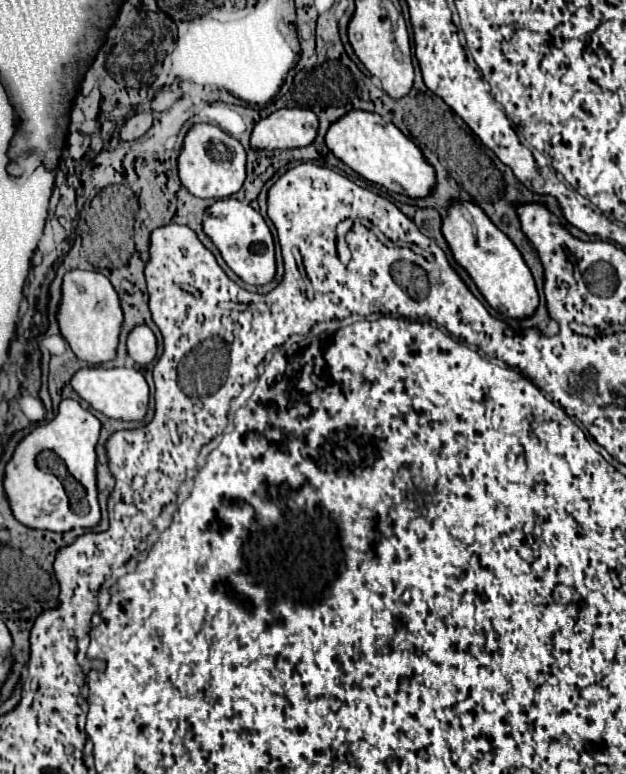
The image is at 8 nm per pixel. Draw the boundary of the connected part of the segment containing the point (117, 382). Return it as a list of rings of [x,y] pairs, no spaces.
[[[82,367],[78,369],[72,379],[72,389],[90,403],[92,409],[104,413],[106,417],[124,419],[124,421],[140,421],[146,413],[148,405],[148,383],[140,371],[134,367]]]

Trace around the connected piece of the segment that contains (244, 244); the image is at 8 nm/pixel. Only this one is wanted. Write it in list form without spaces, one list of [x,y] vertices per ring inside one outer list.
[[[232,197],[214,201],[204,213],[202,229],[212,239],[212,243],[218,247],[226,265],[242,281],[252,283],[252,285],[264,285],[264,283],[272,281],[272,277],[276,273],[272,233],[270,233],[266,221],[262,219],[262,215],[258,211],[254,211],[248,203],[242,203]]]

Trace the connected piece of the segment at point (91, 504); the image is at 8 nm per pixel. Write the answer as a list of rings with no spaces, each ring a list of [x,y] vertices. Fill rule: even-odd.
[[[62,399],[54,421],[36,427],[18,441],[12,459],[6,463],[4,469],[4,491],[12,515],[22,525],[32,529],[48,529],[64,533],[74,527],[90,529],[100,521],[98,491],[96,491],[96,451],[94,451],[98,433],[100,433],[100,421],[90,411],[82,409],[82,405],[74,399]],[[40,451],[54,451],[62,459],[68,475],[74,481],[78,481],[78,485],[82,487],[84,501],[80,499],[78,509],[74,509],[72,505],[74,501],[66,489],[66,483],[58,475],[46,473],[36,465],[36,455]]]

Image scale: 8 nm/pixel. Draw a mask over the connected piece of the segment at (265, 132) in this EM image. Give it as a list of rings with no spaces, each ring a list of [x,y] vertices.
[[[284,107],[254,125],[250,147],[254,151],[306,147],[314,141],[316,127],[318,117],[312,111],[300,107]]]

